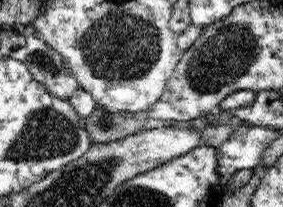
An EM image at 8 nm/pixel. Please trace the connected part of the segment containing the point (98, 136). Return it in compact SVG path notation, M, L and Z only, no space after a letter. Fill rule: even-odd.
M96 106L86 117L85 127L93 143L107 143L146 130L147 111L142 113L108 113Z

